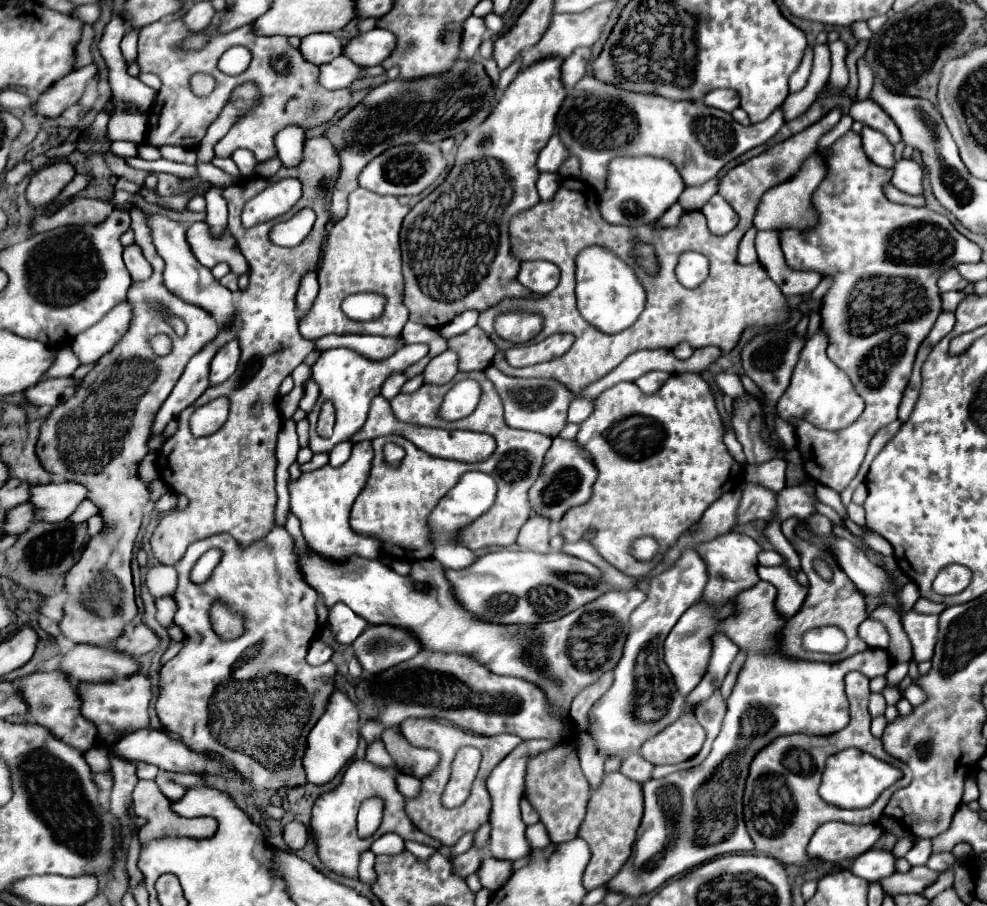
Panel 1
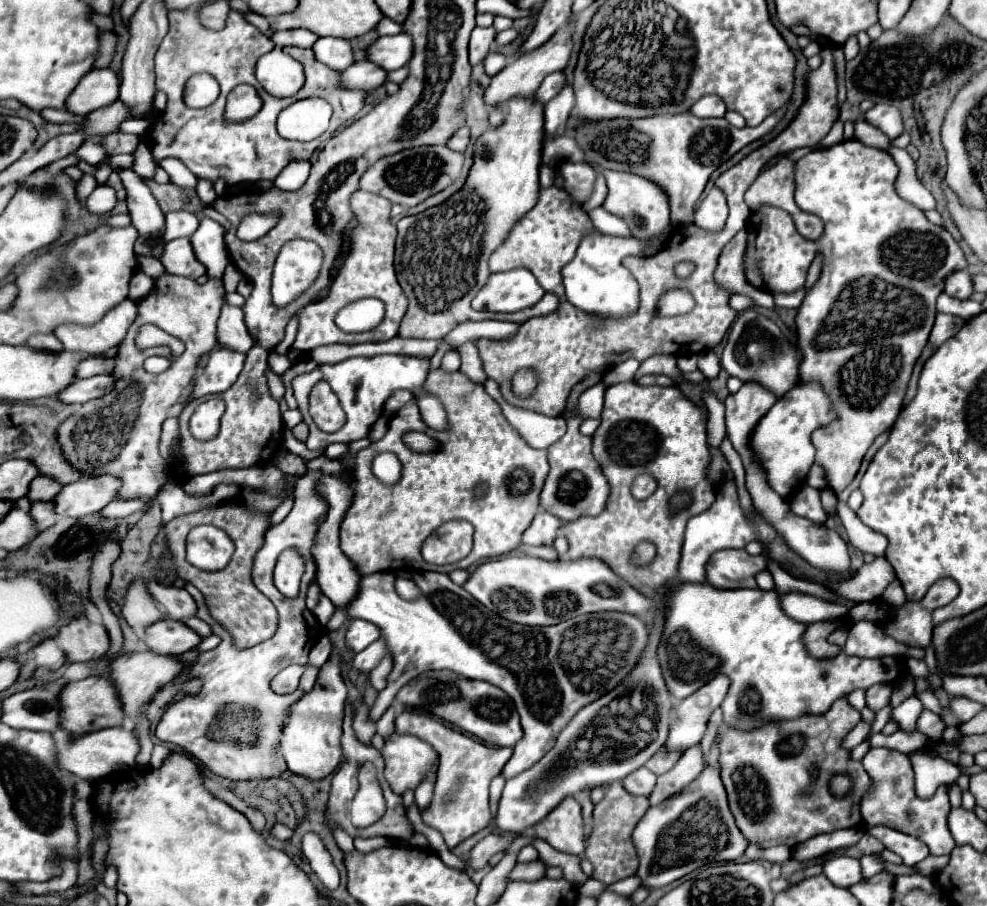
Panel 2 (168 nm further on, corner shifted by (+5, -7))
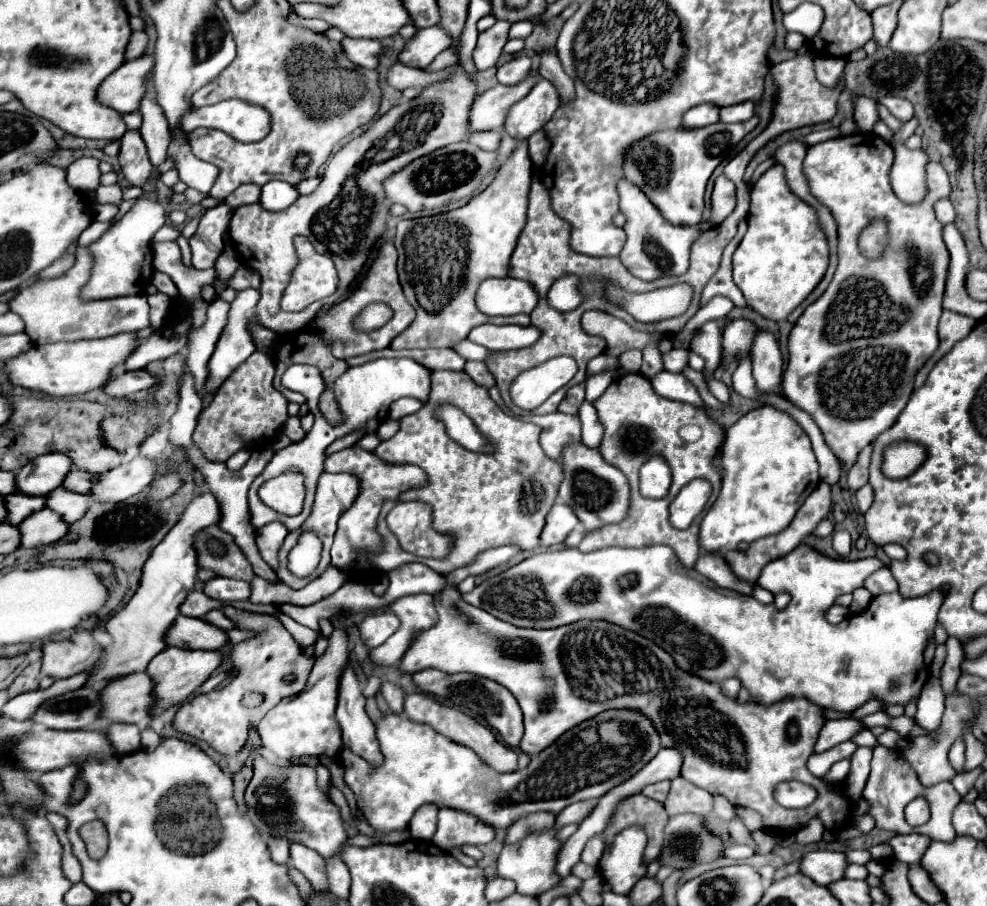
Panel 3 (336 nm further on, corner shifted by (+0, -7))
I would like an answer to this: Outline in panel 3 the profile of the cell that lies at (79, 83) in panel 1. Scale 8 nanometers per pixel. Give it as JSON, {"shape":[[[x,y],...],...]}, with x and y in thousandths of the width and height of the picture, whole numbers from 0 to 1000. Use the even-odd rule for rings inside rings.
{"shape":[[[142,61],[136,67],[128,67],[105,87],[99,98],[99,109],[122,125],[140,123],[142,109],[146,109],[150,100],[150,83],[154,74],[156,61]]]}

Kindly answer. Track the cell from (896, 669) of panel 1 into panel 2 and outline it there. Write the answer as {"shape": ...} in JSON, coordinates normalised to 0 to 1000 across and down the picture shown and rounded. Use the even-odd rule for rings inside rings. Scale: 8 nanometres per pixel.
{"shape":[[[891,754],[887,758],[880,758],[878,760],[878,780],[882,780],[884,785],[895,783],[897,778],[901,778],[903,763],[905,763],[903,754]]]}

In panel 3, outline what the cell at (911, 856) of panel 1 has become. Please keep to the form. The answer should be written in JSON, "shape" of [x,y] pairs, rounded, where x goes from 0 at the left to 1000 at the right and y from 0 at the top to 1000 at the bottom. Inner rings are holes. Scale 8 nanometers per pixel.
{"shape":[[[922,919],[922,922],[906,922],[900,933],[904,935],[906,939],[906,946],[910,950],[916,950],[916,953],[932,953],[938,935],[940,935],[942,926],[936,924],[936,922],[930,922],[930,919]]]}

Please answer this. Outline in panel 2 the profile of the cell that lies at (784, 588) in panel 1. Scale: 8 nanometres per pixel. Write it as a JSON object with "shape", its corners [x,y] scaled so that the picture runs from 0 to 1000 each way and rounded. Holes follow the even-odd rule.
{"shape":[[[797,652],[789,657],[791,670],[793,674],[812,688],[824,688],[824,685],[836,685],[836,683],[844,683],[844,681],[854,681],[858,679],[858,670],[854,668],[846,668],[834,661],[828,661],[820,655],[812,655],[812,652]]]}

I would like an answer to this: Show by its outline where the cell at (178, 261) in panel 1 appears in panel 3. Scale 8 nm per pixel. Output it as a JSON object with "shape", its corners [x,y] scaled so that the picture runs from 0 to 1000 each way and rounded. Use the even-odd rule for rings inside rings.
{"shape":[[[130,142],[122,156],[124,156],[124,162],[122,162],[120,175],[122,175],[124,191],[134,204],[144,206],[154,195],[154,180],[148,169],[146,153],[142,145]]]}

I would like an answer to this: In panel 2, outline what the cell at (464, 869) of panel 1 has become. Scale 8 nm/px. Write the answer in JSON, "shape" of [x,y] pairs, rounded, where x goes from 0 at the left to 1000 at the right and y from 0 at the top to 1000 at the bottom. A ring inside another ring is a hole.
{"shape":[[[493,922],[491,926],[487,926],[477,939],[475,939],[475,955],[479,961],[487,961],[493,957],[495,948],[506,942],[506,939],[512,939],[516,933],[518,933],[520,926],[516,924],[506,924],[506,922]]]}

